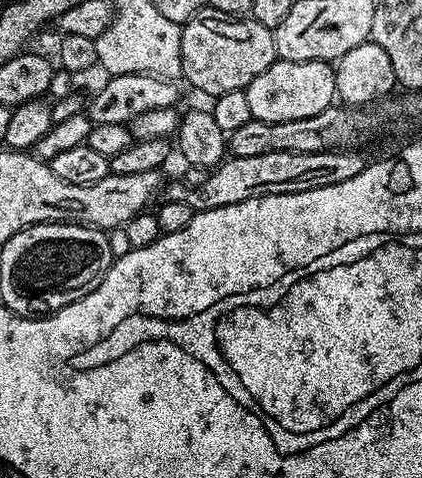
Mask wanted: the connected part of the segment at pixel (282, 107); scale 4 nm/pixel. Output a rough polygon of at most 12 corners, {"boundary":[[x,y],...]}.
{"boundary":[[276,60],[246,87],[254,121],[319,115],[337,97],[327,61]]}

